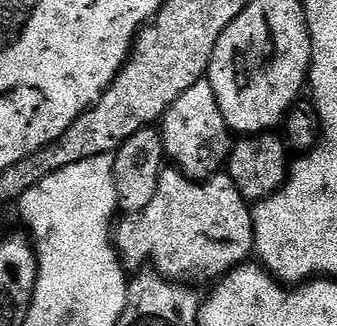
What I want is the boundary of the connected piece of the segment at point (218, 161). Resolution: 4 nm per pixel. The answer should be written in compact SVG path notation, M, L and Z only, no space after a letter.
M210 80L193 83L193 87L167 109L161 118L161 132L166 156L170 160L172 157L175 160L172 162L195 181L215 176L231 156L233 134L227 128L225 115L221 115L221 107L217 107L217 95L213 95Z

